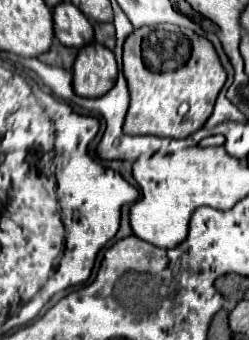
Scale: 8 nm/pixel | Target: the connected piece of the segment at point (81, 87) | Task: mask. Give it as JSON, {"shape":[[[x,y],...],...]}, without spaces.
{"shape":[[[92,41],[78,49],[78,57],[72,67],[74,91],[80,97],[100,97],[112,89],[118,75],[118,65],[114,53]]]}

